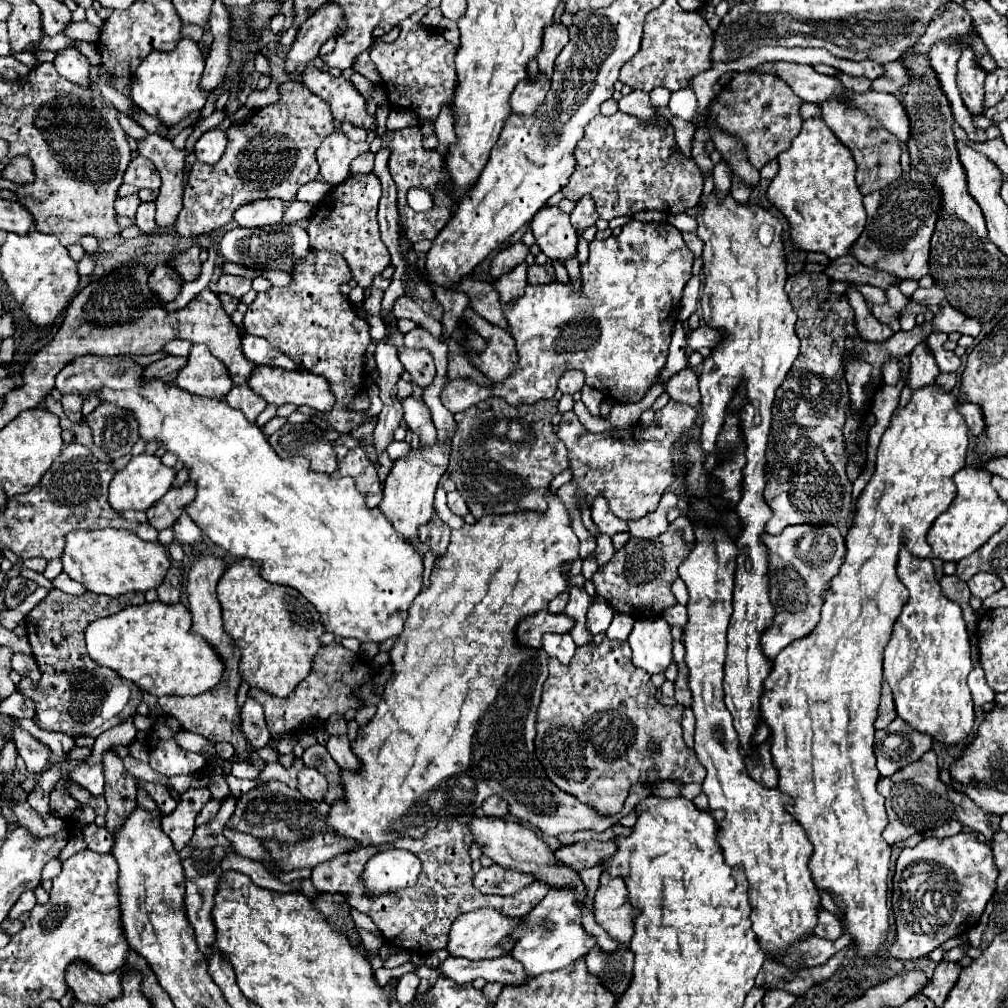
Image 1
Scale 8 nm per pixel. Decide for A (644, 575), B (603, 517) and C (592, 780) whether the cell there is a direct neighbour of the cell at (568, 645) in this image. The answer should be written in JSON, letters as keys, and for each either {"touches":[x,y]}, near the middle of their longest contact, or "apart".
{"A":"apart","B":"apart","C":{"touches":[568,661]}}

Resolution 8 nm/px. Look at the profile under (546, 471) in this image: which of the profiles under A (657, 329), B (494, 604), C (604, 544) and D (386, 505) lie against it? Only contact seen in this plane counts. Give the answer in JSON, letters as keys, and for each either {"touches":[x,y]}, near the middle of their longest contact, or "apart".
{"A":{"touches":[504,400]},"B":{"touches":[519,511]},"C":"apart","D":{"touches":[449,455]}}

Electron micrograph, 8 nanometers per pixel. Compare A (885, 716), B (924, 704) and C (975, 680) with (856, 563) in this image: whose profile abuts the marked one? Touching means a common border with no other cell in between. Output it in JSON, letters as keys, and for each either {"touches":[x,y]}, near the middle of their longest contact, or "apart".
{"A":{"touches":[878,707]},"B":{"touches":[904,603]},"C":"apart"}

